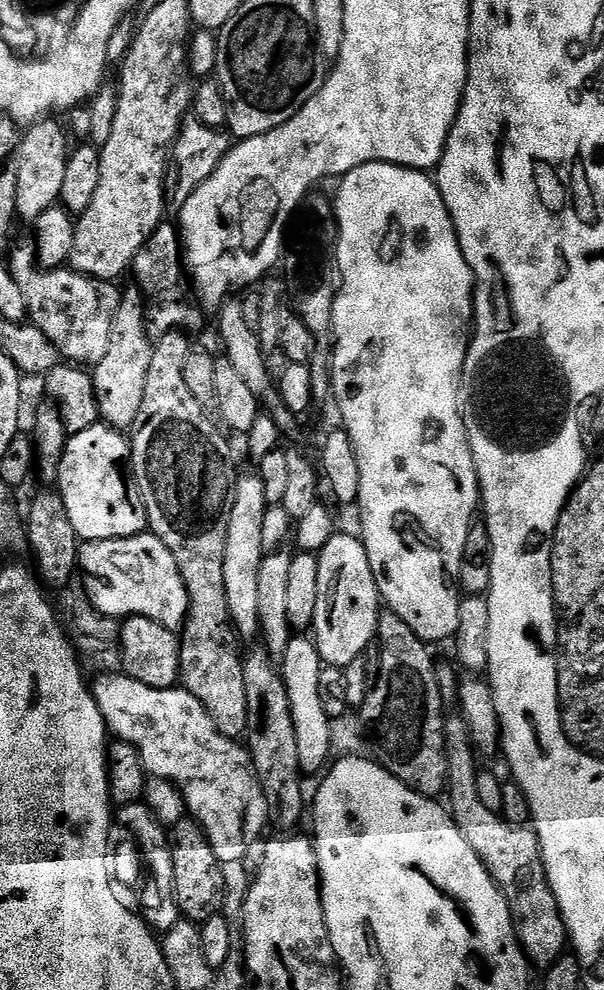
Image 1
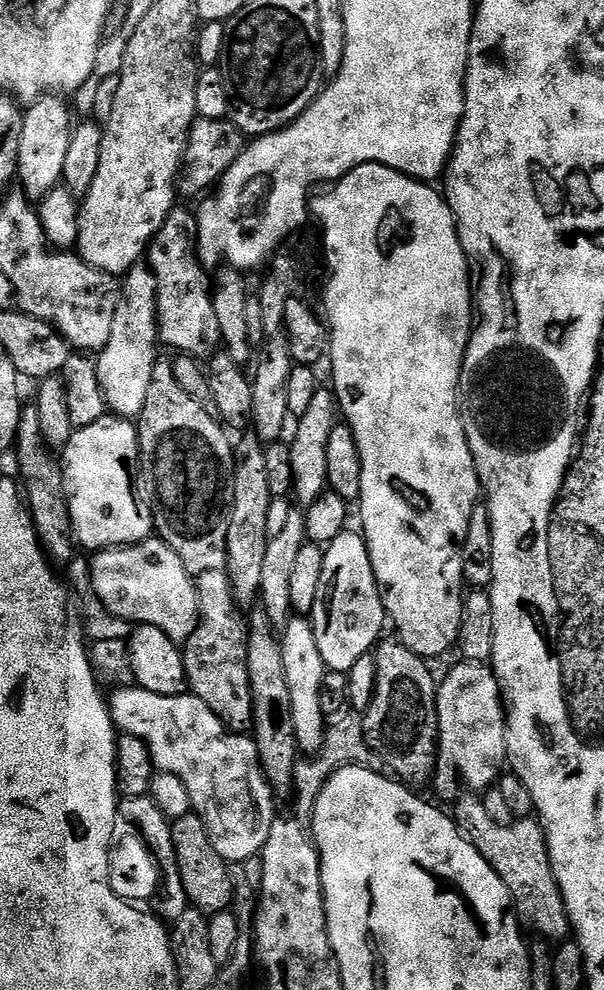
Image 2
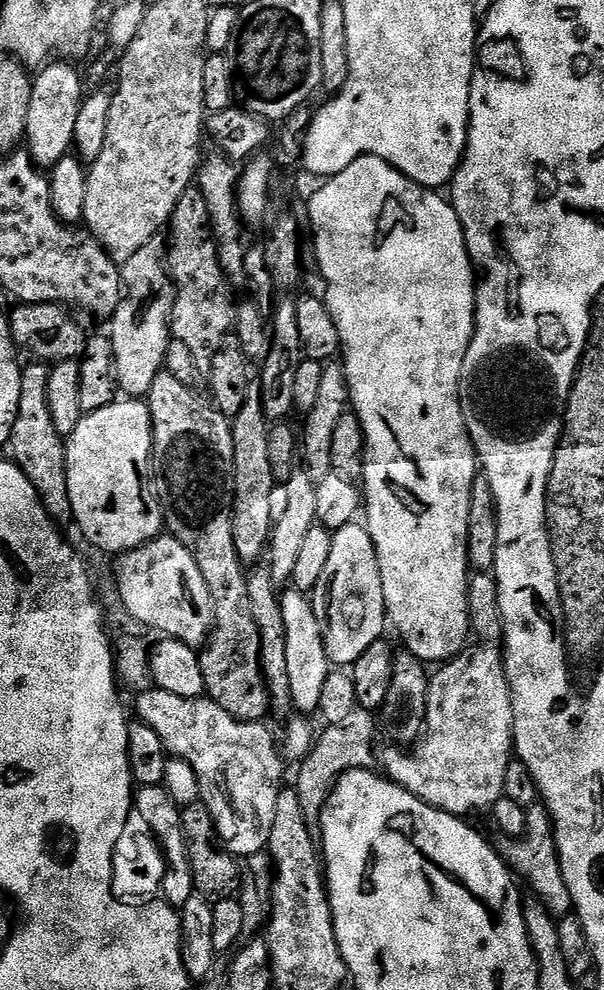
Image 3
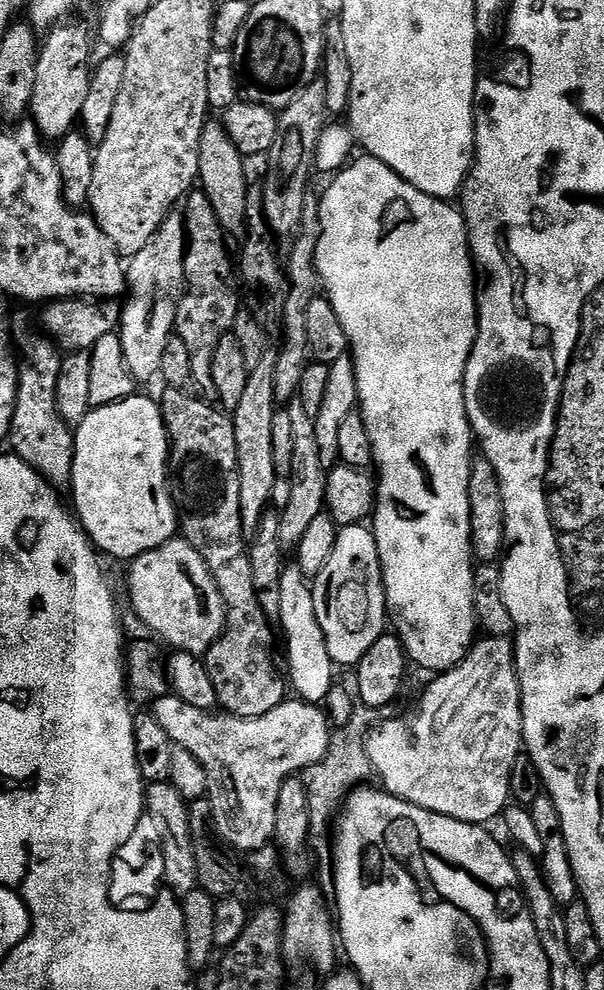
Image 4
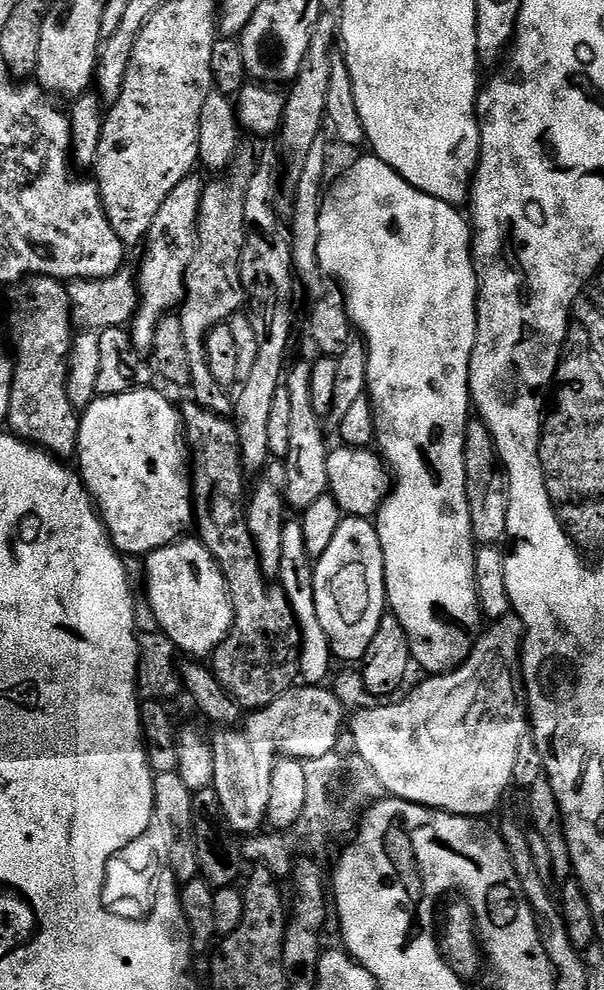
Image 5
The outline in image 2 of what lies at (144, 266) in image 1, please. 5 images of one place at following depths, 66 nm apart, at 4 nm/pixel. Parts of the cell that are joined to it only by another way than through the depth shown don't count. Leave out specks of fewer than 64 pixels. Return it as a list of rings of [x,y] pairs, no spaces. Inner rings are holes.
[[[173,207],[146,253],[146,263],[156,279],[156,323],[163,343],[165,340],[170,347],[177,348],[177,353],[208,358],[221,343],[218,314],[214,314],[212,300],[214,284],[209,273],[202,270],[194,247],[194,232],[190,227],[193,209],[180,207]]]

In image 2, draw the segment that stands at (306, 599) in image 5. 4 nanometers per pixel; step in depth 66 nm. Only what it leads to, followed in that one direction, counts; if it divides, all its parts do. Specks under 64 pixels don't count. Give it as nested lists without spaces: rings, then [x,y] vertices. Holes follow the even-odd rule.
[[[296,618],[282,632],[280,648],[282,662],[285,666],[286,685],[290,692],[290,710],[293,726],[296,731],[296,746],[301,753],[316,754],[323,746],[326,721],[324,722],[324,704],[320,701],[320,691],[324,688],[326,669],[322,662],[322,654],[318,654],[318,642],[311,623],[304,618]]]

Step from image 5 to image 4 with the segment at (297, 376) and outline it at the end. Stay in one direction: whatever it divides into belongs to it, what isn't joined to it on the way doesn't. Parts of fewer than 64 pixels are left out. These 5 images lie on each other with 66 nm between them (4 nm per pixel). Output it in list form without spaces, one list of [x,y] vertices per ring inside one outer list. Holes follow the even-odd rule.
[[[298,402],[289,403],[286,410],[290,414],[294,433],[294,458],[290,469],[290,498],[279,513],[280,545],[284,550],[292,550],[300,543],[302,534],[306,534],[310,522],[314,522],[314,518],[318,518],[325,511],[327,475],[318,454],[318,438],[314,438],[314,417],[306,414],[306,406]]]

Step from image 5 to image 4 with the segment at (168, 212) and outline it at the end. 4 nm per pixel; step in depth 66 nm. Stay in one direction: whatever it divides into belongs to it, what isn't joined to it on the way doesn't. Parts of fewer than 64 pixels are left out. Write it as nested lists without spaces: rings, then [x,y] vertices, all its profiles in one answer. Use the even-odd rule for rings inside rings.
[[[173,210],[158,226],[158,230],[154,230],[154,234],[150,234],[150,242],[146,242],[146,246],[142,246],[142,250],[138,250],[138,254],[134,254],[127,261],[126,296],[129,297],[129,300],[123,301],[118,331],[122,342],[122,354],[126,354],[126,366],[137,378],[152,375],[155,377],[162,366],[162,353],[166,350],[166,342],[174,335],[178,306],[184,297],[184,255],[187,249],[186,222],[179,211]]]

